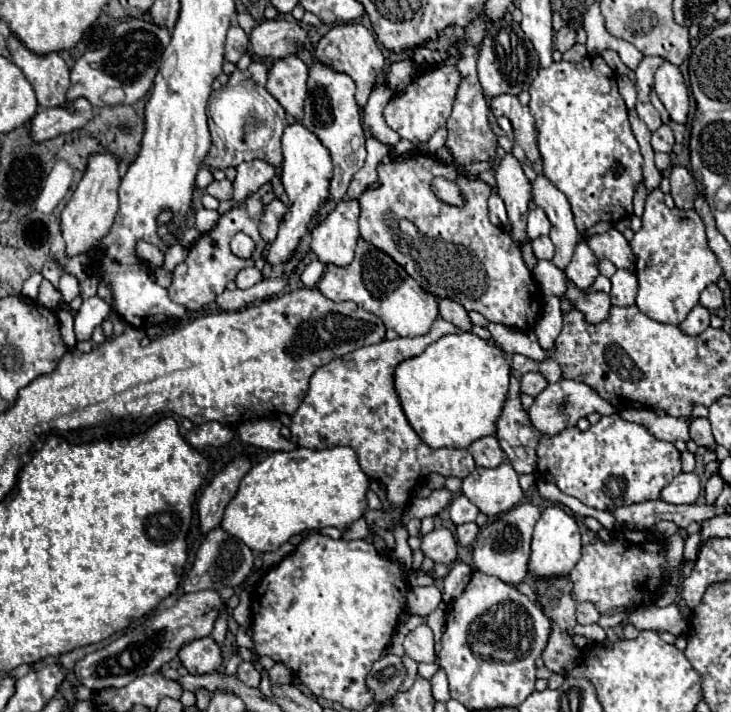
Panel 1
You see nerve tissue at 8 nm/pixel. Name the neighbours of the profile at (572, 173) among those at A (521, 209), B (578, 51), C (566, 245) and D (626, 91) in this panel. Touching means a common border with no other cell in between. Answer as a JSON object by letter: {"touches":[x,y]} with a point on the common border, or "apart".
{"A":"apart","B":{"touches":[574,62]},"C":{"touches":[566,197]},"D":{"touches":[620,94]}}

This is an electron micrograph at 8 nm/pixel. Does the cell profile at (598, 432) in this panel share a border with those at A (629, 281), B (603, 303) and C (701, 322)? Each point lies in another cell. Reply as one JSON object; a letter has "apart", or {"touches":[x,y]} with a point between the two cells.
{"A":"apart","B":"apart","C":"apart"}

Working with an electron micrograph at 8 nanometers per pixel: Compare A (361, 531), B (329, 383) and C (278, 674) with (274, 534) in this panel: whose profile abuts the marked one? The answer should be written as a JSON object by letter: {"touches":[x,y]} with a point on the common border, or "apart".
{"A":{"touches":[355,521]},"B":{"touches":[341,446]},"C":"apart"}

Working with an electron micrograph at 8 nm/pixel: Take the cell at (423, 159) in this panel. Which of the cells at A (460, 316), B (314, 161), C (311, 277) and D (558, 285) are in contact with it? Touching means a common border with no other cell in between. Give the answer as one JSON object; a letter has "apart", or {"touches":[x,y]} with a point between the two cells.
{"A":{"touches":[455,302]},"B":"apart","C":"apart","D":{"touches":[536,284]}}

